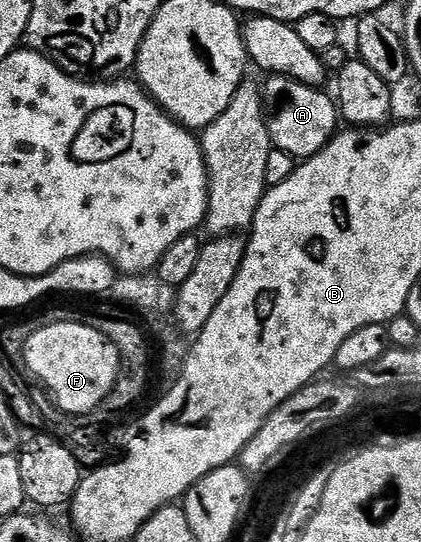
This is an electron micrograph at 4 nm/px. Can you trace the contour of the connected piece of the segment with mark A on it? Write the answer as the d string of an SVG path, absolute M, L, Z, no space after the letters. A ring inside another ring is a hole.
M270 75L264 81L265 115L269 122L269 136L273 147L291 154L298 161L309 160L323 150L339 131L337 101L321 88L312 88L290 76Z

